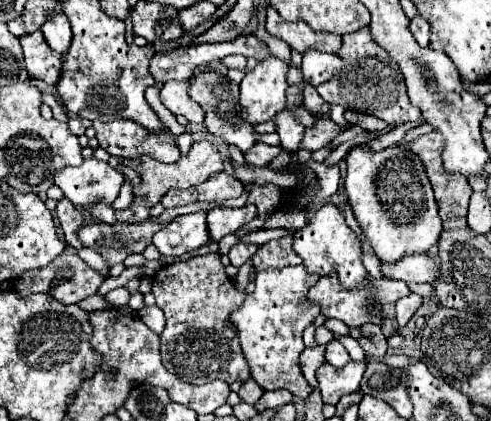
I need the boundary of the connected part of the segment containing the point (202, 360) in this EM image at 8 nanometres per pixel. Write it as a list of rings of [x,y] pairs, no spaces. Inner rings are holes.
[[[219,253],[163,267],[153,277],[153,295],[167,319],[161,333],[161,355],[163,365],[171,373],[193,385],[215,379],[227,383],[249,379],[249,365],[241,353],[237,331],[229,321],[229,315],[243,303],[245,293],[239,293],[227,277]]]

